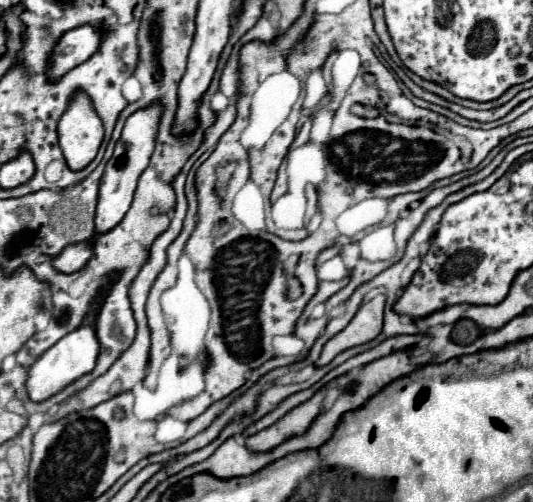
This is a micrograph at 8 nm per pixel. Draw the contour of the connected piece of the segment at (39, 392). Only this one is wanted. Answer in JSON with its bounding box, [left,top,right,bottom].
[26,298,102,402]

